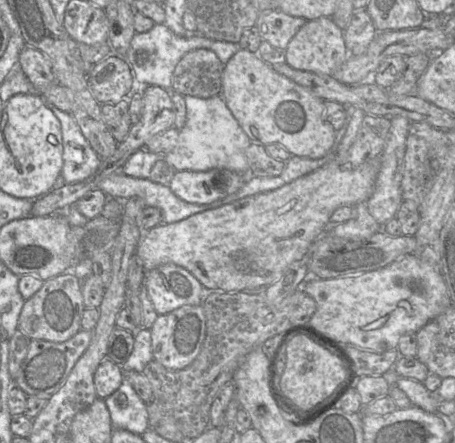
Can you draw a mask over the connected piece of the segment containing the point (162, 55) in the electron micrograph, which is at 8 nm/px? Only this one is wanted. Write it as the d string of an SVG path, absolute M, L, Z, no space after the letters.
M154 24L147 32L135 33L125 58L131 64L136 78L142 85L160 86L171 96L171 92L174 91L172 78L176 65L186 53L196 49L209 49L213 51L221 63L225 65L240 47L238 43L215 41L200 36L197 33L187 37L179 37L164 24Z

